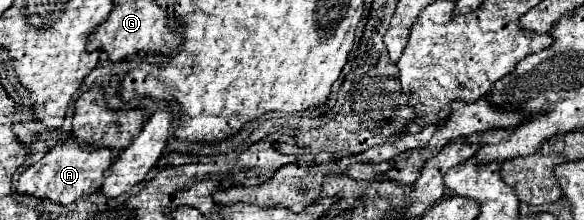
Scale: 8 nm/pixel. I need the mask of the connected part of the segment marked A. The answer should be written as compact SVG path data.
M68 138L54 148L50 148L42 160L28 166L20 178L18 178L18 192L32 194L38 198L50 198L58 204L70 204L76 198L84 194L92 194L102 186L104 170L112 162L112 150L110 148L88 148L80 146L74 138Z

